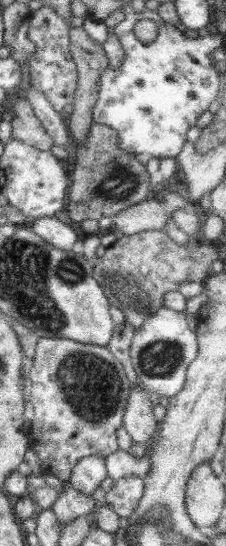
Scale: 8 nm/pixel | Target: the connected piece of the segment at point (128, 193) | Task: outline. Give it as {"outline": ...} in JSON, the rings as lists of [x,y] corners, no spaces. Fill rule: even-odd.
{"outline":[[[104,123],[90,125],[88,138],[77,145],[70,167],[68,215],[74,222],[117,215],[126,207],[148,199],[150,175],[141,157],[118,146],[117,131]]]}

